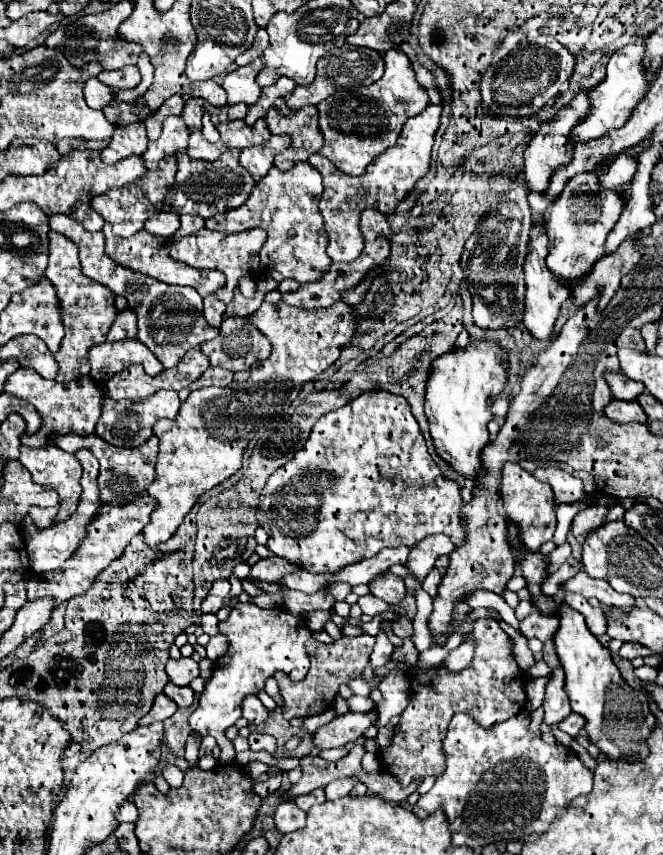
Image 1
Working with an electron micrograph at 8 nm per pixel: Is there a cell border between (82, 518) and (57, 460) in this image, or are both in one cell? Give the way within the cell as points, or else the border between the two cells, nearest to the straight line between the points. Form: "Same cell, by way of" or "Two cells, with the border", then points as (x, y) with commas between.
Two cells, with the border (63, 522), (67, 520), (67, 518), (72, 517), (72, 515), (77, 511), (82, 494), (82, 486), (80, 483), (82, 478), (82, 467)

